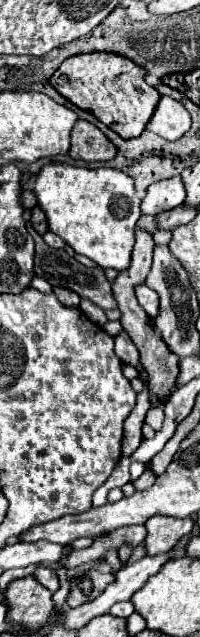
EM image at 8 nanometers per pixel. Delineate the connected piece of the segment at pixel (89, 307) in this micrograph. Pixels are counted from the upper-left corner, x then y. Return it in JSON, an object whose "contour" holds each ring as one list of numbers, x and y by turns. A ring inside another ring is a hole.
{"contour":[[81,297,80,301,80,310,92,320,92,322,96,322,98,326,104,326,106,322,108,322,108,318,106,318,106,314,104,314,104,310,102,308,98,308,96,304,92,304,90,300,86,300]]}

